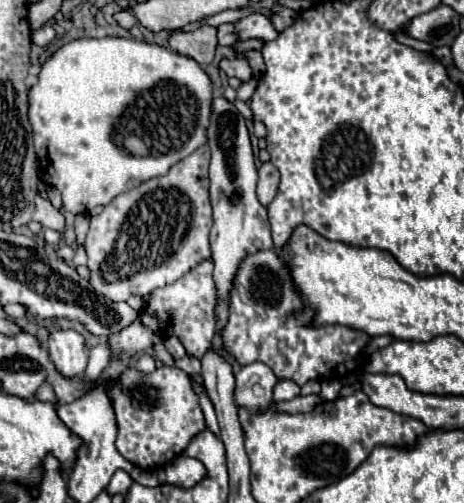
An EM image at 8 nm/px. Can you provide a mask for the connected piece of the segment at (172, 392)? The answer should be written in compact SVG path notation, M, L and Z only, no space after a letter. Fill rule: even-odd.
M129 367L123 379L111 387L111 401L115 403L119 427L117 451L141 469L155 469L169 463L205 427L203 411L189 377L177 367L157 367L151 375Z

